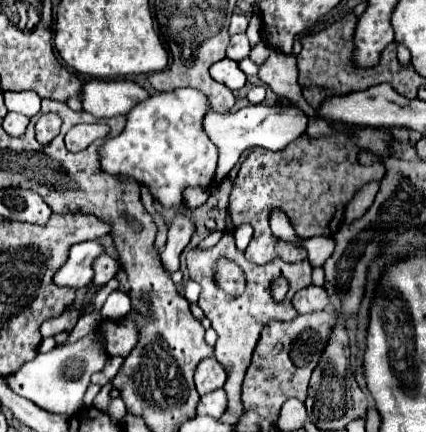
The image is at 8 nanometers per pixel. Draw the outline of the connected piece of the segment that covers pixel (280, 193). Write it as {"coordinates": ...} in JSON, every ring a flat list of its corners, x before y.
{"coordinates":[[335,124,335,132,325,138,309,138,307,134,303,134,301,140,291,142,281,152,255,148,239,166,239,174,229,196,229,212,235,226,249,222,255,230,249,242,247,258,257,264,265,264,275,256,281,256,287,262,307,258,307,252,303,248,277,240,271,234,269,210,273,206,287,212,295,232,301,238,335,234,339,230,339,224,343,222,347,204,361,190,361,186,375,180,379,182,385,176,383,164,361,166,357,162,357,152,361,148,369,148,377,154,387,154,387,142,377,142,377,132,361,128,361,146,359,146,359,128,355,130,355,136,349,138,345,136,343,124]]}

